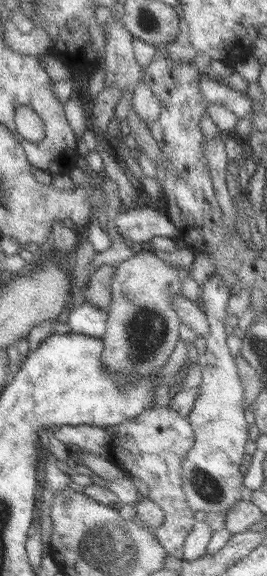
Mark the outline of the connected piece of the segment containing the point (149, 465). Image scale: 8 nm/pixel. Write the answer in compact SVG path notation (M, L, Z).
M155 406L147 407L133 420L120 425L101 429L91 425L61 426L51 428L49 432L70 452L101 457L121 469L127 477L143 482L149 491L144 499L151 500L164 511L161 526L154 530L155 541L166 555L182 560L185 537L195 523L193 512L185 503L179 478L181 462L194 441L187 417L175 414L169 407Z

